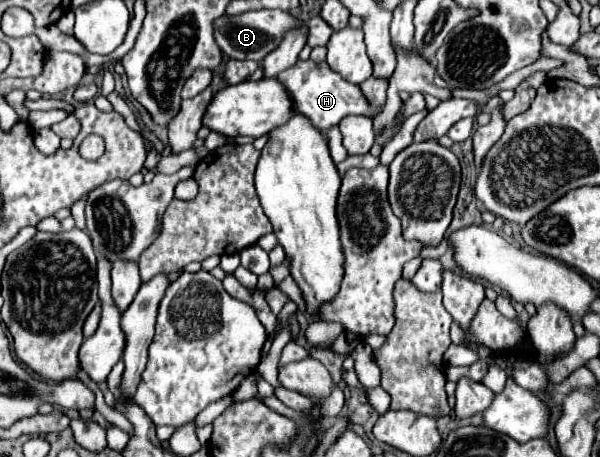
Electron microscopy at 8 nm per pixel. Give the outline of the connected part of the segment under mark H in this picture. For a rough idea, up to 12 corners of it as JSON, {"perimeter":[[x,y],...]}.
{"perimeter":[[298,61],[278,81],[320,131],[378,111],[328,63]]}

